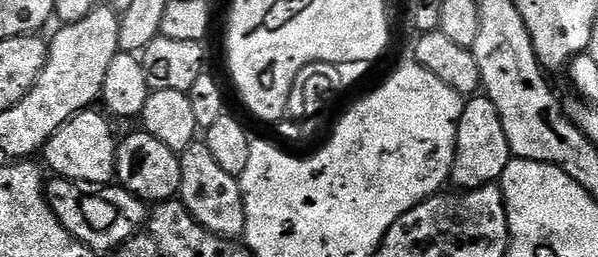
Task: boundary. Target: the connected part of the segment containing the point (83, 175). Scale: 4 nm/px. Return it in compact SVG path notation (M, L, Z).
M83 111L75 115L68 123L64 123L48 139L44 150L46 161L50 164L51 174L66 177L86 187L101 187L115 180L114 154L116 152L116 137L110 130L107 118L101 112Z

